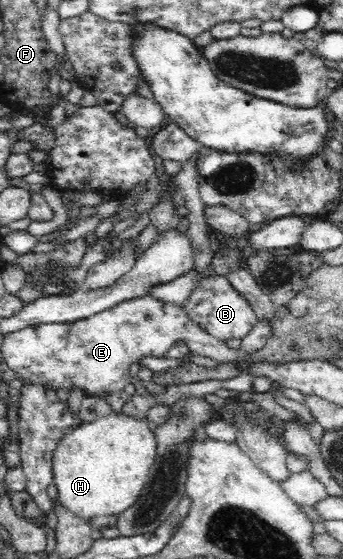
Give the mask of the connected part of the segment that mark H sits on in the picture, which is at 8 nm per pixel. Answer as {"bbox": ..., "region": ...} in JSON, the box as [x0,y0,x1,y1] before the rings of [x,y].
{"bbox":[52,412,156,522],"region":[[[112,412],[106,417],[95,419],[92,423],[83,422],[61,439],[52,457],[52,484],[59,492],[59,504],[87,522],[95,515],[119,515],[137,503],[144,491],[151,466],[156,458],[156,447],[155,428],[146,419],[136,419],[126,413]]]}

